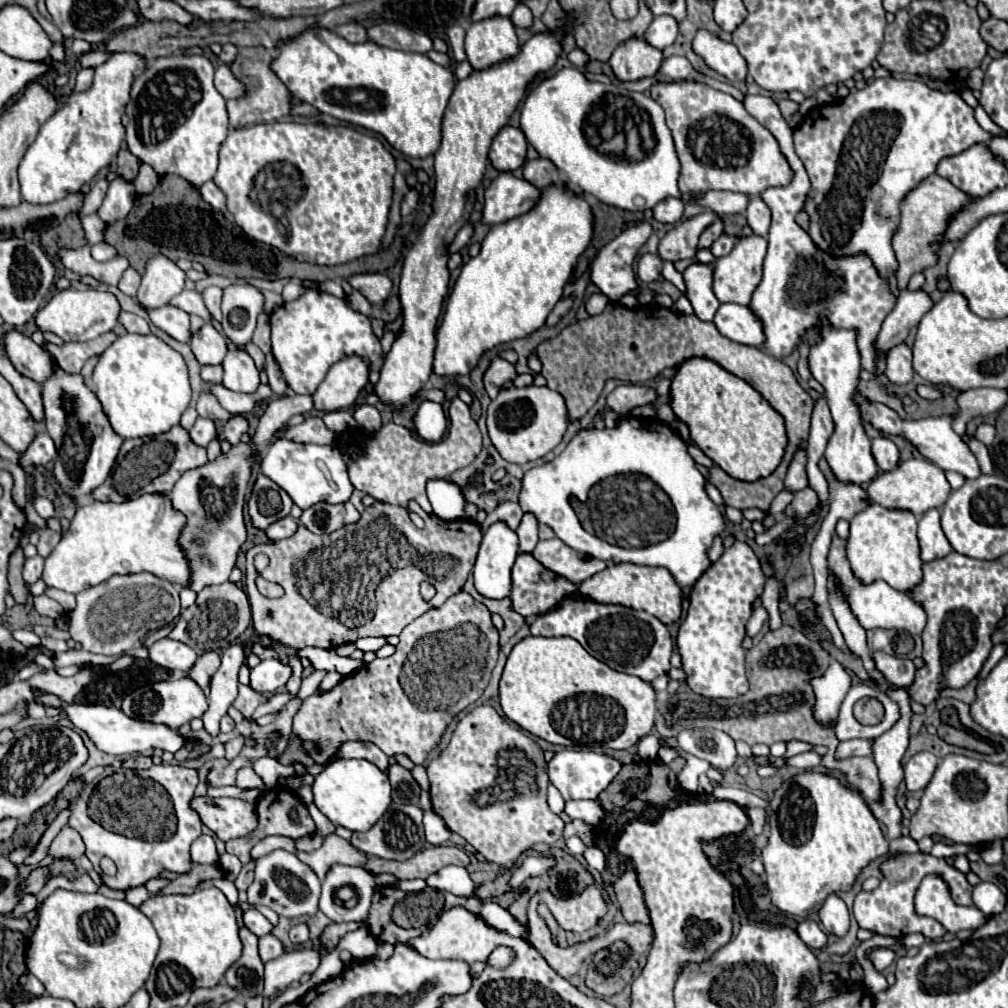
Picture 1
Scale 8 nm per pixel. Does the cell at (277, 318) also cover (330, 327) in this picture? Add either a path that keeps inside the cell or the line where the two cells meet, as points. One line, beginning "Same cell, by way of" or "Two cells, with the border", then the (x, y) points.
Same cell, by way of (322, 319)

